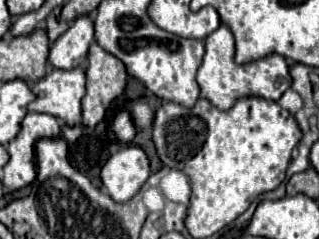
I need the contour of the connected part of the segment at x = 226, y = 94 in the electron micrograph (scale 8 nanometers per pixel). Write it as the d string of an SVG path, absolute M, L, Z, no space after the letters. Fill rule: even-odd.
M221 24L205 38L205 56L197 72L197 84L205 100L209 100L219 110L229 110L243 96L261 96L265 100L279 100L281 94L291 86L291 76L289 66L281 54L269 54L265 58L247 64L235 64L233 34L225 24Z

